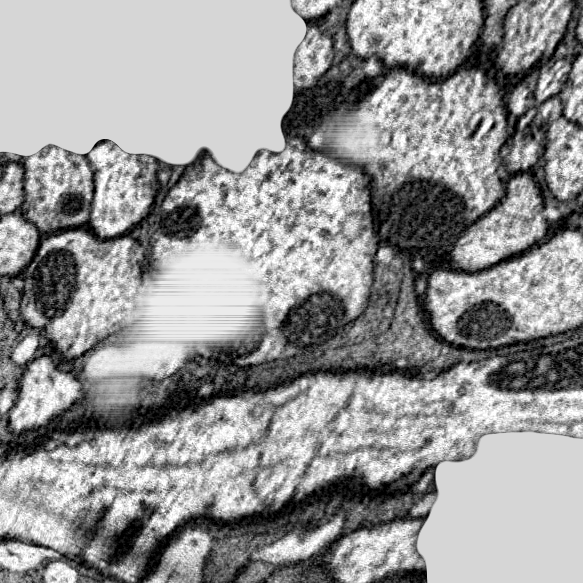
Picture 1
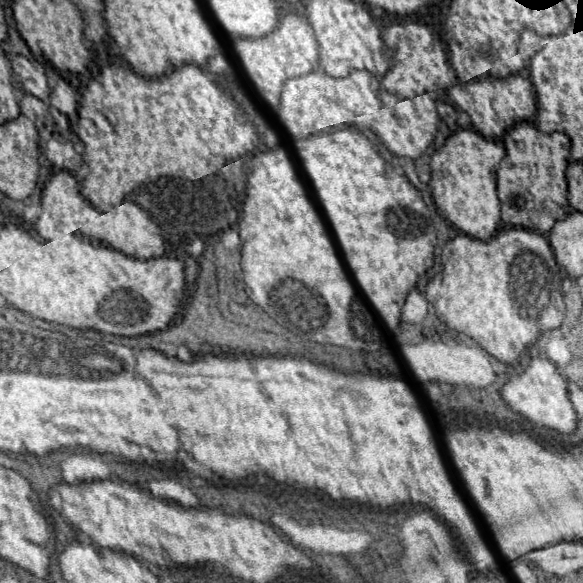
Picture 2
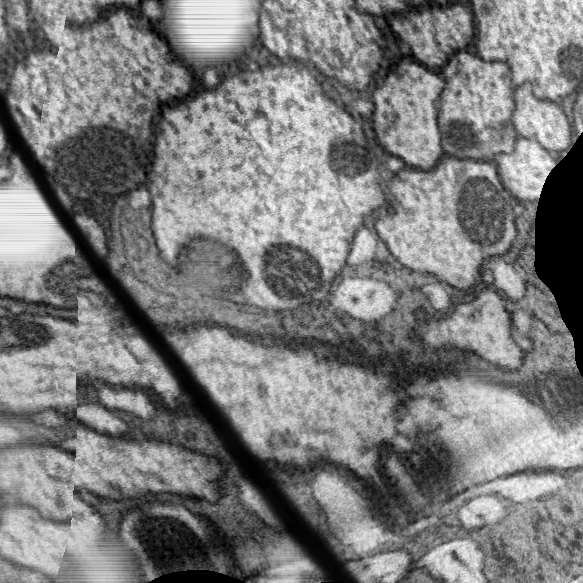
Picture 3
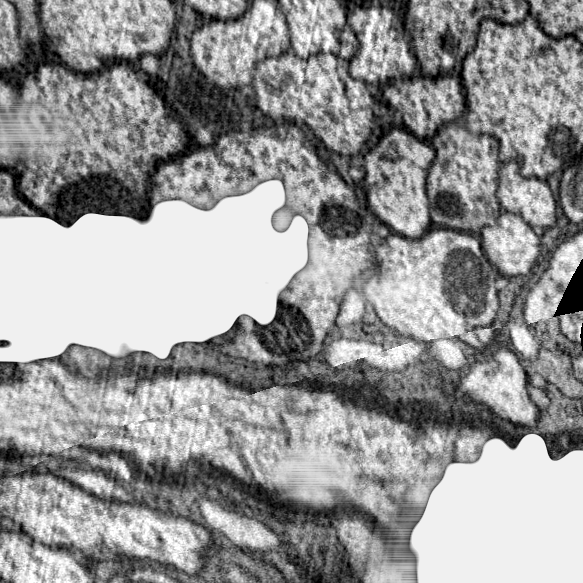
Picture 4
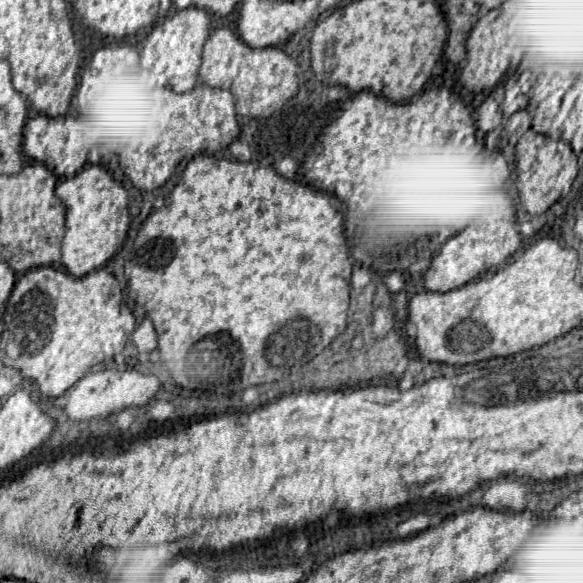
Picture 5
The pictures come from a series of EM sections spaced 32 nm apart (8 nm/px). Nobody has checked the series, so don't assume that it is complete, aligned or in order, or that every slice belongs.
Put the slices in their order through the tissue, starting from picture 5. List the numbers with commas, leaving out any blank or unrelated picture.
5, 2, 1, 4, 3

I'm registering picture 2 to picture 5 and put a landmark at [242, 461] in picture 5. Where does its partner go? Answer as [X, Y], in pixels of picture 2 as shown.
[355, 420]

